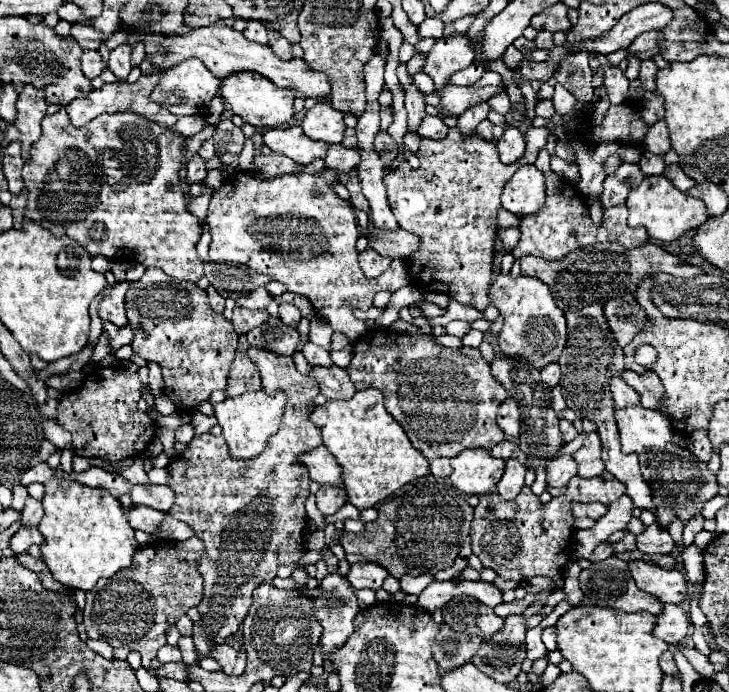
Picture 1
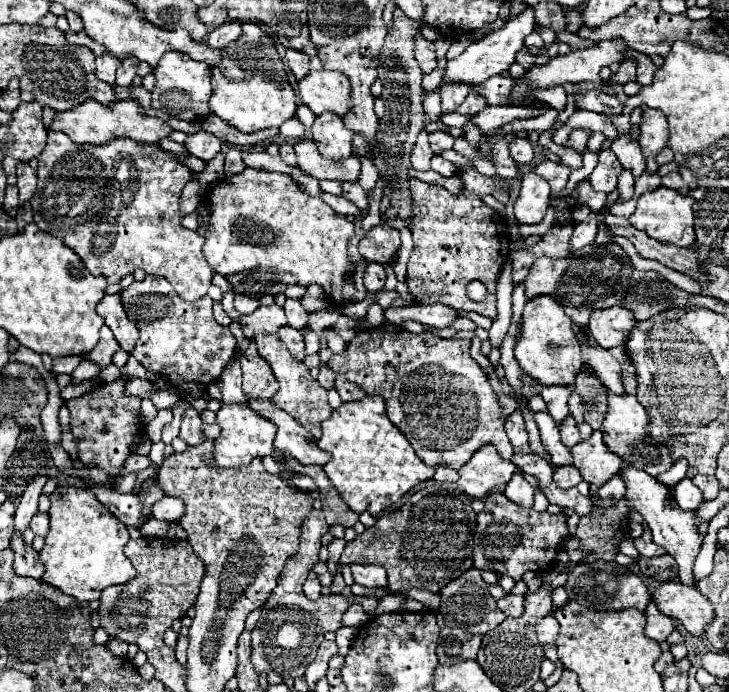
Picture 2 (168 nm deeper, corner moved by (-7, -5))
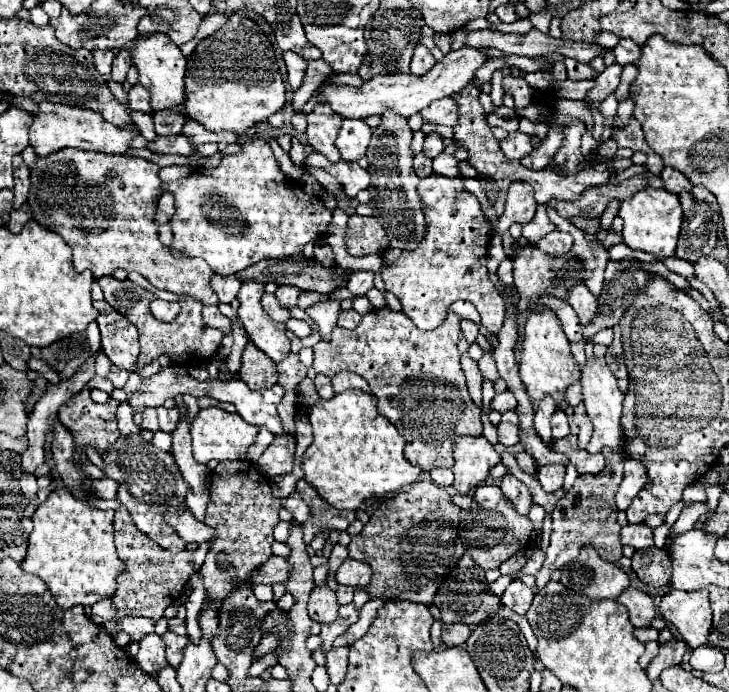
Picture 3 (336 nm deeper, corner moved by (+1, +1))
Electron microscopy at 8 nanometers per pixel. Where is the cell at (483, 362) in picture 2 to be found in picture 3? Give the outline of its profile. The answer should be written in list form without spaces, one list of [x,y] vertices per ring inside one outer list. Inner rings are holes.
[[[504,391],[504,393],[500,393],[500,395],[494,397],[494,401],[492,401],[492,411],[504,413],[504,411],[516,409],[516,405],[518,405],[518,403],[516,403],[516,397],[512,397],[512,393]]]

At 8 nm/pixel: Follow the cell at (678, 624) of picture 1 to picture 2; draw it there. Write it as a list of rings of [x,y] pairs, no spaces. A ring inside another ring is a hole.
[[[654,603],[646,607],[646,635],[658,643],[666,641],[666,637],[676,629],[676,621],[668,615],[664,615]]]

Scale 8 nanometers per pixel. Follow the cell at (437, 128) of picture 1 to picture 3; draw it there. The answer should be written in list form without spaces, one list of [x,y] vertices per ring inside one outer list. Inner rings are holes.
[[[436,133],[426,135],[426,141],[424,141],[424,149],[422,149],[422,153],[424,153],[426,157],[434,159],[434,157],[440,155],[442,151],[444,151],[444,143],[442,143],[442,139],[440,139]]]

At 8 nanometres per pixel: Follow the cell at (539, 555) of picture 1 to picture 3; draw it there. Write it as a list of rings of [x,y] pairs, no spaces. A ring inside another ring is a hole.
[[[498,485],[478,487],[472,499],[474,501],[470,509],[460,513],[458,529],[460,529],[460,539],[464,541],[476,565],[480,565],[482,569],[498,569],[498,565],[508,557],[512,557],[518,549],[532,545],[532,523],[528,521],[528,517],[516,513],[514,505],[504,497]]]

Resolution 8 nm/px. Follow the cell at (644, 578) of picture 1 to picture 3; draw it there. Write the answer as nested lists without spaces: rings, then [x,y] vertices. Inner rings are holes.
[[[672,591],[662,597],[662,617],[670,621],[690,649],[708,643],[712,629],[712,607],[708,591]]]

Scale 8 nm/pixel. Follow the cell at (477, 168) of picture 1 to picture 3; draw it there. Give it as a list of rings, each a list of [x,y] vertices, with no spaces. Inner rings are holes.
[[[433,173],[420,179],[418,193],[424,203],[428,233],[416,251],[402,253],[392,265],[382,267],[386,291],[394,293],[404,313],[418,329],[436,329],[446,319],[448,307],[462,299],[470,301],[482,315],[482,325],[490,333],[498,333],[504,325],[504,299],[496,293],[488,279],[488,247],[492,239],[492,225],[482,215],[480,203],[474,195],[453,197],[463,184],[459,177],[445,177]]]

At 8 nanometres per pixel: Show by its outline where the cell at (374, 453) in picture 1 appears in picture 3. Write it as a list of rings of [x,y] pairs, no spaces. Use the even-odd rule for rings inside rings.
[[[350,389],[332,399],[316,401],[310,409],[310,425],[314,433],[312,445],[302,455],[304,481],[336,509],[368,509],[388,493],[414,483],[422,473],[404,457],[404,437],[386,417],[376,411],[376,397]]]

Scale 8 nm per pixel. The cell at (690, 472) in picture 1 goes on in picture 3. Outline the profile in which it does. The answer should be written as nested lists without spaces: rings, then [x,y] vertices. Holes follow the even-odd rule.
[[[604,357],[586,359],[586,365],[582,367],[580,385],[582,385],[586,413],[592,419],[592,425],[594,425],[594,433],[592,433],[592,439],[586,447],[586,451],[588,453],[600,453],[602,447],[612,447],[614,451],[620,451],[622,445],[624,445],[624,437],[622,437],[622,431],[620,431],[620,413],[622,413],[624,393],[620,393],[620,389],[616,385],[616,377],[608,369]]]

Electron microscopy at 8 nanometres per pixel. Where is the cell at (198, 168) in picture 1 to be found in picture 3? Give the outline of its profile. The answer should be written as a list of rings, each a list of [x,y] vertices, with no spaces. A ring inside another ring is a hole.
[[[164,193],[156,205],[156,223],[162,225],[168,221],[168,217],[174,215],[174,197]]]

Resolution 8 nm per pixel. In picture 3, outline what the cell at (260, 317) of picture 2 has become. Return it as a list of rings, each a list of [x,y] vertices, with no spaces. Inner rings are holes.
[[[264,293],[262,297],[262,307],[264,311],[278,323],[286,323],[290,319],[290,311],[284,309],[278,301],[276,301],[276,295],[270,295],[270,293]]]

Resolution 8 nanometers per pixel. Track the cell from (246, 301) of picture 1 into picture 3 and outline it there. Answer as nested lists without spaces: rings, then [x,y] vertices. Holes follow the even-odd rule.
[[[214,275],[212,281],[210,281],[210,285],[216,291],[220,303],[230,303],[238,295],[240,279],[238,277],[220,277],[220,275]]]

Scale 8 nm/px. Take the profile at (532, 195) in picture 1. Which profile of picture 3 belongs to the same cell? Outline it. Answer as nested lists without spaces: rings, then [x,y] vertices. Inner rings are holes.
[[[514,181],[508,187],[508,195],[506,195],[506,203],[504,203],[504,213],[500,215],[498,227],[500,227],[500,235],[504,231],[508,231],[508,227],[512,223],[528,223],[536,213],[536,201],[534,201],[534,193],[532,193],[532,185],[522,183],[522,181]]]

